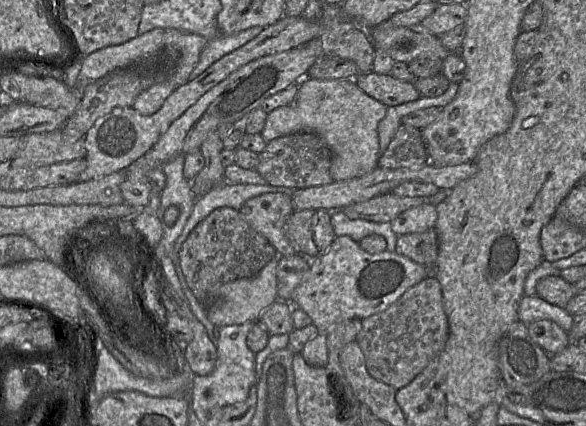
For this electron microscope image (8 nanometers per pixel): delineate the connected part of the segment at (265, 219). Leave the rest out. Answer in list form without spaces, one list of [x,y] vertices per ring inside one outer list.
[[[284,193],[261,194],[239,209],[244,220],[270,242],[279,256],[298,254],[283,231],[285,221],[294,211],[291,196]]]

